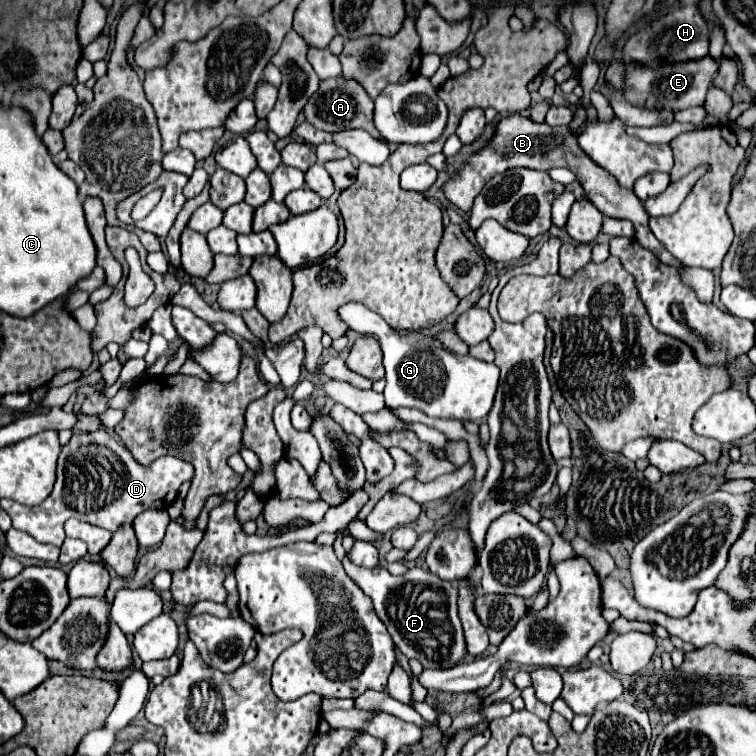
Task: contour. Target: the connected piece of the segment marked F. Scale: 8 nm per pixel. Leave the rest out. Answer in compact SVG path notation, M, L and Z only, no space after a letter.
M344 556L344 570L372 598L374 610L386 624L394 644L406 658L416 658L424 668L442 670L454 668L468 654L462 624L458 618L458 590L452 582L440 580L422 568L410 568L404 576L392 576L384 566L378 566L378 576L370 568L360 568Z

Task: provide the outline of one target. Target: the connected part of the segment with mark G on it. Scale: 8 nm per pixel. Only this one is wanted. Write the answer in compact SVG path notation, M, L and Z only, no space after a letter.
M356 302L344 304L340 308L340 316L342 320L346 320L350 330L370 332L378 336L386 368L386 388L384 388L386 406L418 408L428 416L456 418L460 422L466 420L476 422L490 412L498 388L498 368L494 364L476 360L470 354L458 356L446 350L430 334L398 332L390 328L386 320L382 320L376 312L370 312L366 306Z

